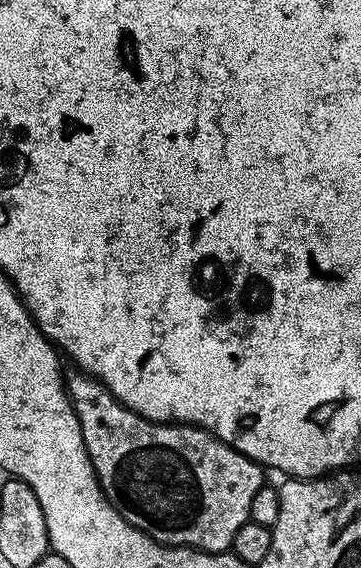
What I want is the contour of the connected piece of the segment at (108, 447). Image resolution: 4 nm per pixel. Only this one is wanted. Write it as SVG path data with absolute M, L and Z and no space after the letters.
M92 374L76 375L73 377L70 375L67 380L69 401L73 403L73 409L79 418L81 441L85 443L85 452L91 458L93 468L97 471L97 480L101 483L101 489L105 491L105 499L115 506L115 510L119 510L119 514L123 514L123 518L127 522L131 522L131 526L135 526L152 540L158 540L160 544L195 548L198 552L230 551L235 534L239 534L239 526L250 523L251 502L254 500L255 494L259 494L259 490L266 487L266 469L262 465L256 464L251 458L244 456L239 450L235 450L230 444L225 444L219 437L213 436L205 428L195 428L192 424L160 424L155 420L148 420L112 396L106 384L96 380Z

